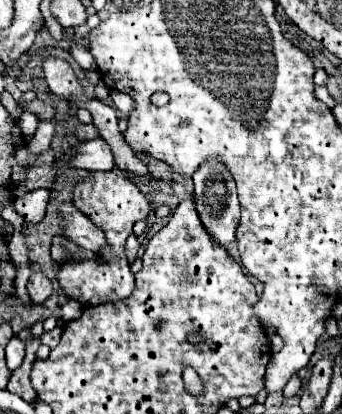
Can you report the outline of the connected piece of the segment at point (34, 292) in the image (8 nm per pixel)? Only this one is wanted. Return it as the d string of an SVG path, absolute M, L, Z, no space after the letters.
M33 272L31 274L31 278L27 282L27 290L29 290L29 296L31 296L33 304L45 302L53 294L53 286L51 286L49 278L45 278L43 272Z

